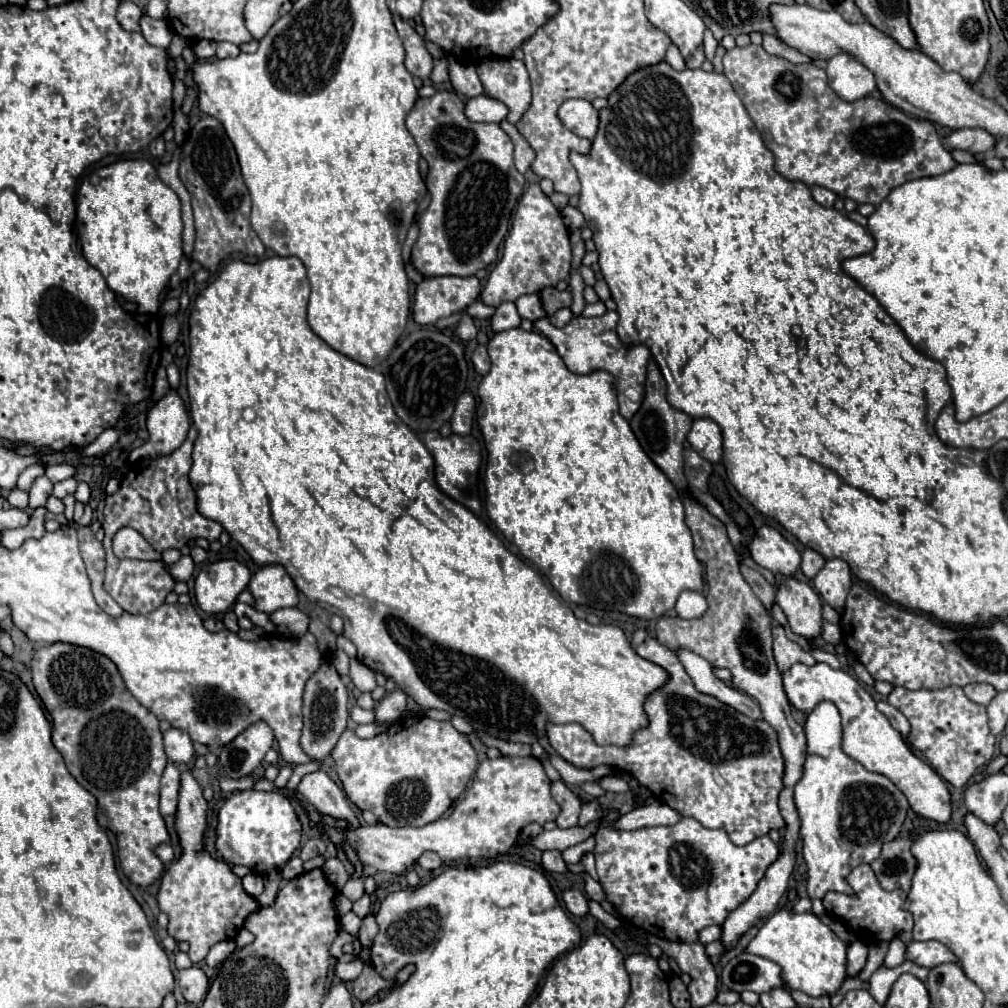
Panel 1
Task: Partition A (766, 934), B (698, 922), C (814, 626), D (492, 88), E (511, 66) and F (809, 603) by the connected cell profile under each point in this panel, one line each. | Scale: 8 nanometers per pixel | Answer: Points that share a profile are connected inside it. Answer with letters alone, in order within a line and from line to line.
A
B
C F
D E

